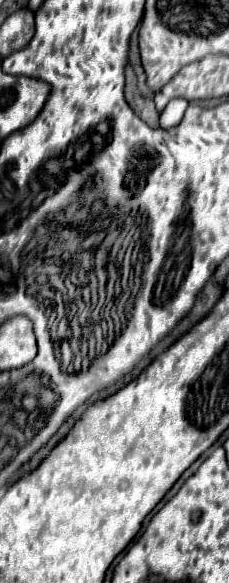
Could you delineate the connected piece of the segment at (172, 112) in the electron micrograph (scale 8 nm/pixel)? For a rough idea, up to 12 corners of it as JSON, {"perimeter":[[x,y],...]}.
{"perimeter":[[188,100],[172,102],[160,112],[160,128],[172,128],[184,118]]}

